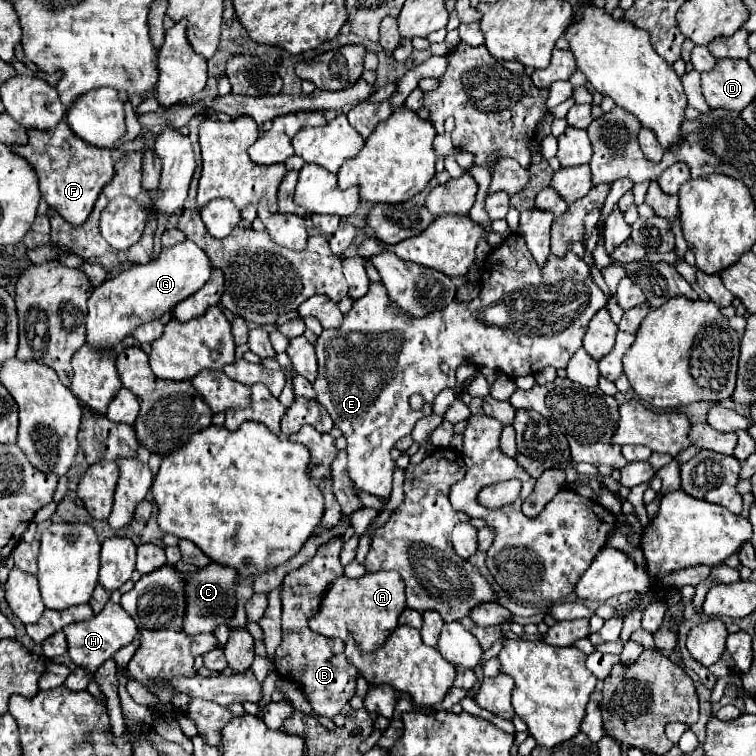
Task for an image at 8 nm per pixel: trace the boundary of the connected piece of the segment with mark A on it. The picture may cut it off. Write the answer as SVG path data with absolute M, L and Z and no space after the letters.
M376 571L366 573L360 579L340 577L336 583L326 591L324 601L318 613L310 619L310 629L324 637L342 637L346 633L354 635L354 641L362 653L376 651L386 643L386 637L398 627L398 617L406 607L404 597L404 583L396 571Z

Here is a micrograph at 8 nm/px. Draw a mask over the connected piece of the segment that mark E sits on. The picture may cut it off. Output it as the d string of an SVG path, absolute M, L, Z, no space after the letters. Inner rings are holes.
M512 233L512 237L506 237L502 245L488 255L488 259L490 263L486 263L480 281L480 295L470 303L452 301L446 309L438 311L438 315L432 315L430 319L414 319L400 311L394 301L390 301L382 283L370 283L368 293L362 299L356 299L352 309L344 315L342 327L320 333L316 341L316 399L330 413L334 425L348 441L348 471L358 489L378 497L390 497L394 471L390 449L398 439L406 437L414 429L420 417L430 415L432 401L444 387L455 391L456 398L461 397L456 392L454 377L458 365L474 363L478 367L490 367L506 373L512 379L540 373L546 367L566 367L568 359L576 353L576 349L582 347L582 337L590 319L606 307L606 295L592 281L588 265L574 253L568 253L564 259L554 259L552 265L546 263L544 267L538 267L534 257L528 253L524 239L518 233ZM440 361L448 361L448 375L440 371ZM412 395L422 395L424 405L420 411L410 407Z

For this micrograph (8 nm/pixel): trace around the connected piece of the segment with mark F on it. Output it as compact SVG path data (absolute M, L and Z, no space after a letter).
M64 121L52 131L30 129L28 137L28 145L14 145L12 151L24 157L36 171L44 201L54 207L70 225L82 225L88 219L100 191L114 177L112 151L88 145L76 137L76 133L72 133L70 125Z

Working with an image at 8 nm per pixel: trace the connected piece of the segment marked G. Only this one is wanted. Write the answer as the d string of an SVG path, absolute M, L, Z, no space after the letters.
M184 241L162 249L158 259L146 265L132 265L130 269L124 269L118 275L106 279L92 291L88 301L86 343L96 351L116 349L128 335L132 335L132 329L160 319L174 305L198 291L210 279L210 271L212 265L208 255L196 243Z

